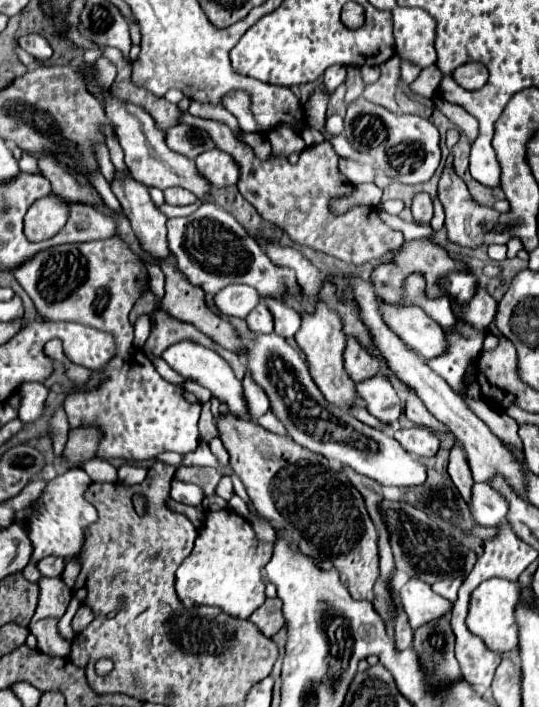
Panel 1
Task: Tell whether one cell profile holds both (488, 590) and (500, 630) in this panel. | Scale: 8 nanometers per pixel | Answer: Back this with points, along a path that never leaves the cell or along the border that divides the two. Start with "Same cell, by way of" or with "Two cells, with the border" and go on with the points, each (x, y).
Same cell, by way of (495, 608)

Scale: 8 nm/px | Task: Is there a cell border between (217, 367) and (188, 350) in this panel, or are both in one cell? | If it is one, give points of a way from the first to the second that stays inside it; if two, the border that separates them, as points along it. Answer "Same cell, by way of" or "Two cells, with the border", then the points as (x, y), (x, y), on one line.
Same cell, by way of (200, 369)

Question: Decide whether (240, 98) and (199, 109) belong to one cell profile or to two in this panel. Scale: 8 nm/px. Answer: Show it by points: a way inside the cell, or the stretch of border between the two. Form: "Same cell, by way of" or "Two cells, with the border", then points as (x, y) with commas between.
Two cells, with the border (222, 104), (223, 107), (227, 109), (227, 111), (229, 111), (229, 113), (232, 113), (237, 118), (238, 126), (244, 132)

